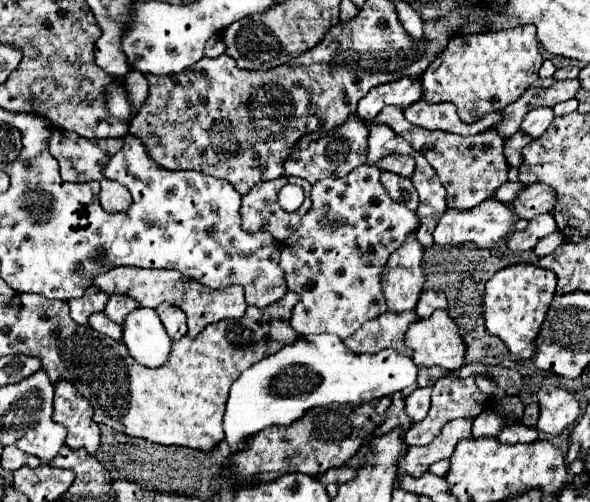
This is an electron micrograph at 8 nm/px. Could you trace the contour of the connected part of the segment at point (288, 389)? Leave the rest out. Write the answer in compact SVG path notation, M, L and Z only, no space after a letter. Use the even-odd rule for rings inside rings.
M321 333L321 335L297 337L295 343L281 347L281 351L277 351L275 355L269 355L257 361L253 367L245 369L231 385L223 416L225 439L233 453L233 449L241 449L243 441L253 437L267 425L289 425L311 407L325 407L331 403L365 403L379 397L391 397L393 393L409 385L415 385L417 373L419 373L417 365L413 365L409 357L399 355L393 349L385 349L375 355L367 355L367 353L355 355L349 349L345 349L343 341L337 335Z

